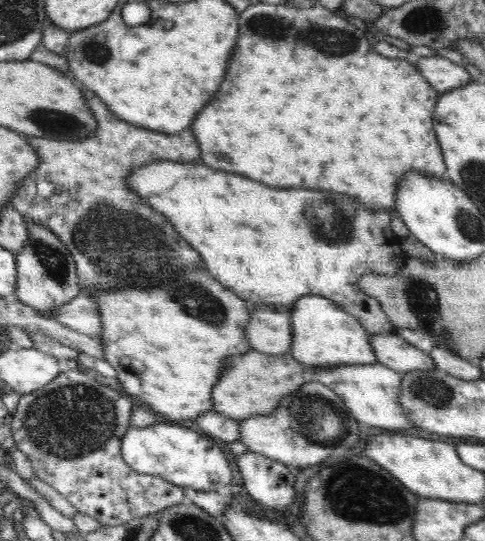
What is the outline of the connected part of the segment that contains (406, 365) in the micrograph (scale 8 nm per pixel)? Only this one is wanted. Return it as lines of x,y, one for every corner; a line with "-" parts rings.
399,332
371,335
371,347
379,363
400,373
435,367
429,354
407,343

